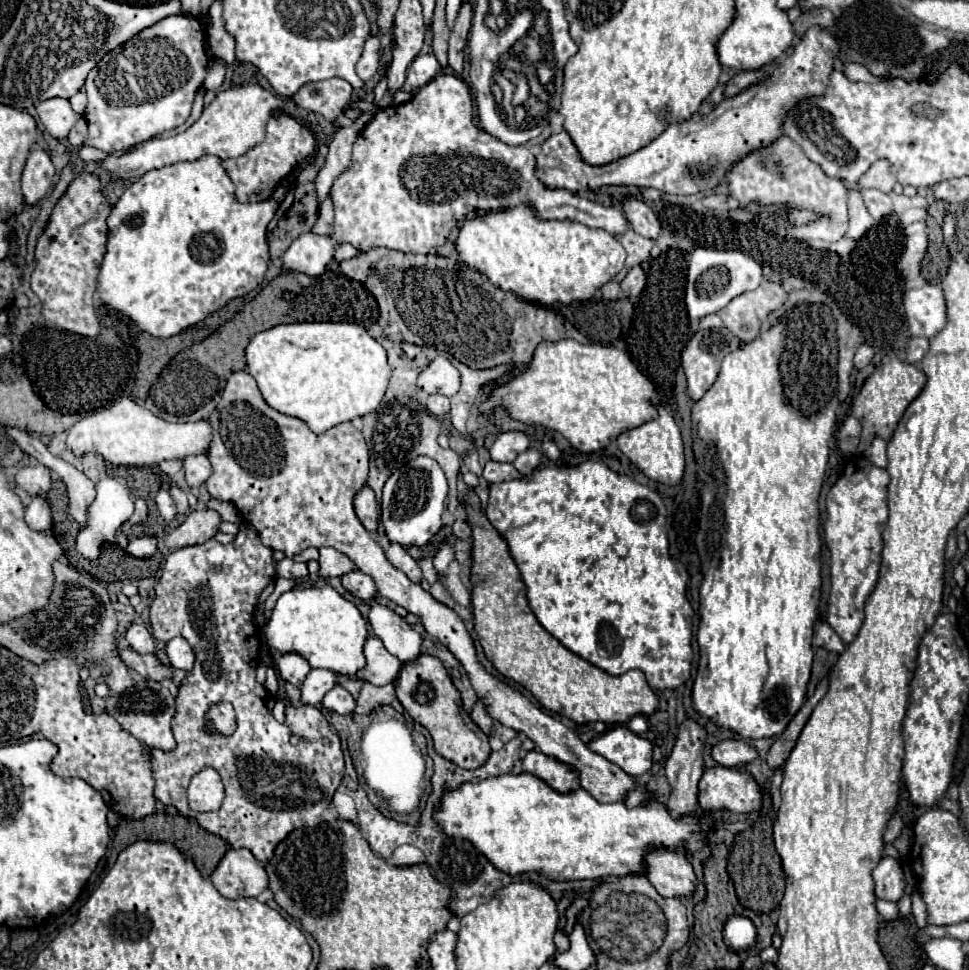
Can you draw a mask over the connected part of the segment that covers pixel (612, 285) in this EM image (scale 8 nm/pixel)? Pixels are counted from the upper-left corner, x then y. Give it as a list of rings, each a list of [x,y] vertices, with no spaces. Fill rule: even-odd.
[[[611,280],[600,289],[604,300],[617,300],[620,296],[620,286],[615,280]]]

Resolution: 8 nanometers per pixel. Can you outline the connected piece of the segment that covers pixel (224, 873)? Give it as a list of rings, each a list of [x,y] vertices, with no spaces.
[[[229,848],[223,860],[213,870],[211,882],[221,896],[231,900],[259,896],[269,884],[263,864],[245,848]]]

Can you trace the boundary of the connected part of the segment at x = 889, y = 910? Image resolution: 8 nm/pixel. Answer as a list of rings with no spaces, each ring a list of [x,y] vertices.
[[[877,900],[877,910],[879,914],[883,916],[883,920],[889,920],[889,918],[895,918],[897,916],[897,904],[895,902],[889,902],[889,900]]]

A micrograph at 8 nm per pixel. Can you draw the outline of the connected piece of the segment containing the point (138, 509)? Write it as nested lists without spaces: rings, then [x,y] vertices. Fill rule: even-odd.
[[[137,498],[135,500],[135,514],[133,514],[133,518],[129,522],[131,524],[141,524],[145,520],[147,520],[147,504],[141,498]]]

